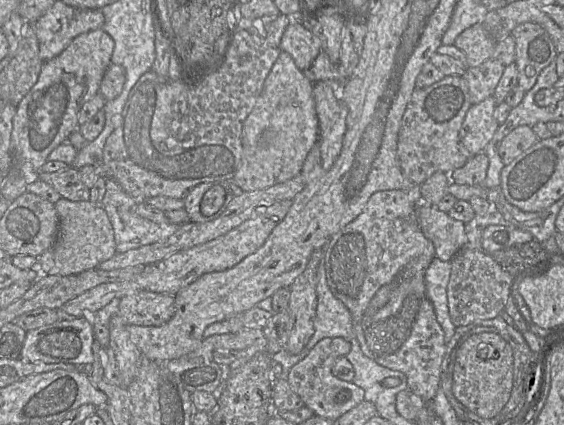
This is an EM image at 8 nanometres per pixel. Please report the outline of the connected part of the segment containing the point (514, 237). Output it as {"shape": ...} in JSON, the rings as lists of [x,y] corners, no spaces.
{"shape":[[[489,225],[483,229],[482,250],[487,254],[491,254],[533,239],[531,233],[512,225]]]}

